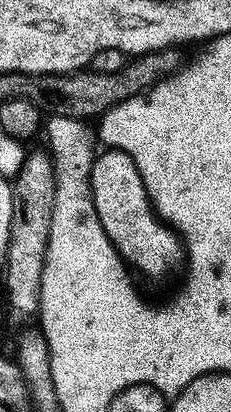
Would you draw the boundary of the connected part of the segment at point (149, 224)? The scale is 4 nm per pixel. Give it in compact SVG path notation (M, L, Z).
M110 149L103 153L95 160L91 175L93 199L102 227L115 250L119 252L120 258L135 274L139 275L140 273L150 281L162 281L179 270L181 272L187 264L187 248L183 239L157 216L155 207L148 199L148 190L145 187L145 182L142 181L137 163L129 154L121 151Z

